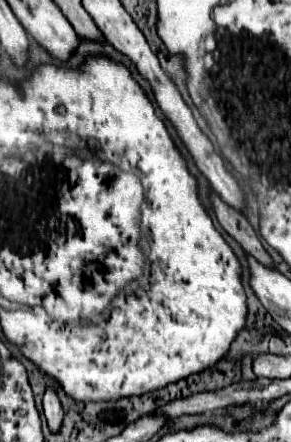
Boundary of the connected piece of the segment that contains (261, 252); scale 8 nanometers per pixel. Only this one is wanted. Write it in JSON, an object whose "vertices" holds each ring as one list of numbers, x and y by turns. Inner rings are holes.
{"vertices":[[215,192,211,194,211,200,213,200,215,214,217,214,217,220,219,220,221,228,223,228,229,236,233,236,233,238,243,246,243,250,247,250,247,254,253,256,259,264,263,264,263,266,267,266,267,268,275,268,271,256,269,256,267,250,263,248,259,236,255,234,255,230,253,230,253,226,247,222,247,218,245,218,241,212,237,212,235,208,227,206]]}

